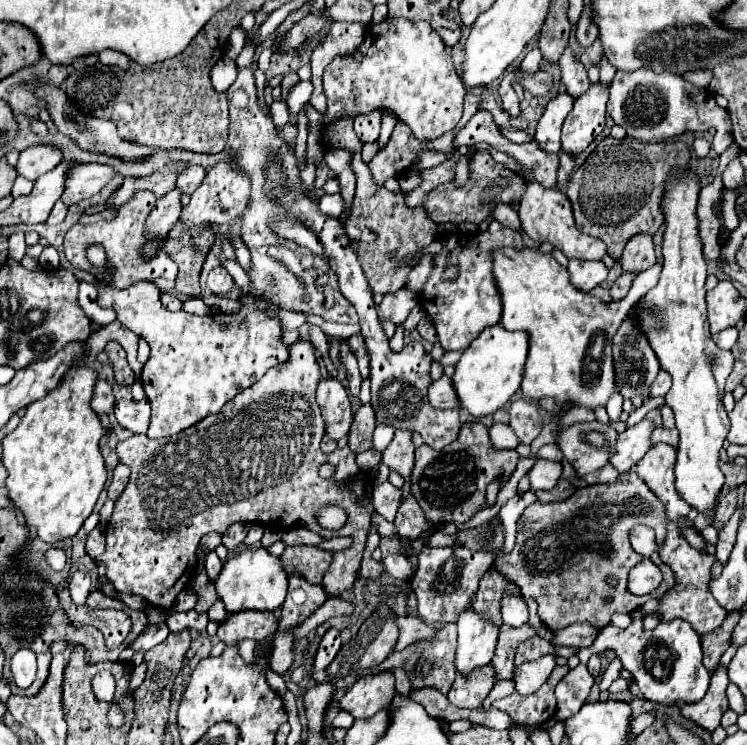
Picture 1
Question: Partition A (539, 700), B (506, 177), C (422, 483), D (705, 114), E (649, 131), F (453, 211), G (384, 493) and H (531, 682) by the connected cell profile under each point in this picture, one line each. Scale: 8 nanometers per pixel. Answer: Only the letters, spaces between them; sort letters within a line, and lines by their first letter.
A
B F
C
D E
G
H

